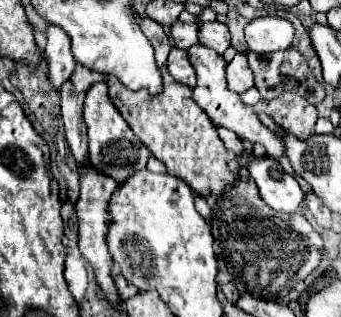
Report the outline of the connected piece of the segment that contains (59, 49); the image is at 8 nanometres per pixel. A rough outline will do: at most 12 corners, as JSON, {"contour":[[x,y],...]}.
{"contour":[[48,26],[44,56],[54,90],[74,72],[70,38]]}

